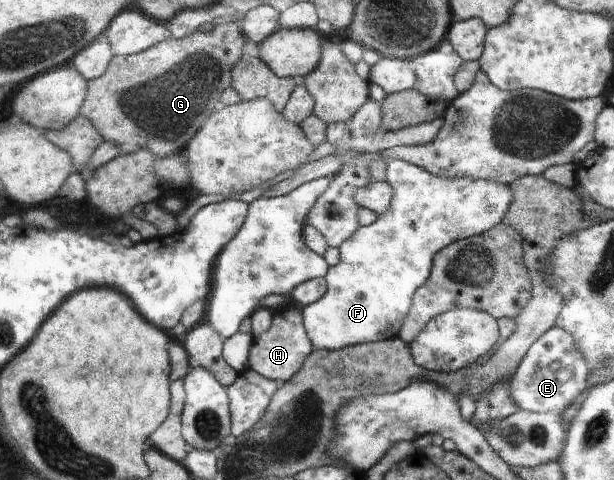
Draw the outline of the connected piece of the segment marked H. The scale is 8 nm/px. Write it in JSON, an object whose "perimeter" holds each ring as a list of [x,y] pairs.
{"perimeter":[[[292,302],[284,307],[281,314],[272,316],[272,324],[267,332],[255,338],[250,349],[249,368],[267,379],[280,384],[286,383],[302,369],[302,365],[314,350],[313,342],[306,333],[305,322],[302,321],[301,308]]]}

